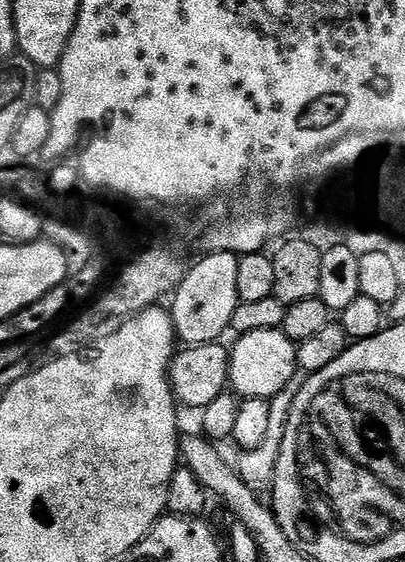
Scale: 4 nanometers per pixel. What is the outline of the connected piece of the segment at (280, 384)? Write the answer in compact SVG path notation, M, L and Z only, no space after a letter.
M253 330L242 333L234 345L230 345L231 361L229 362L229 388L236 397L243 400L266 400L281 394L298 369L297 345L282 330Z

